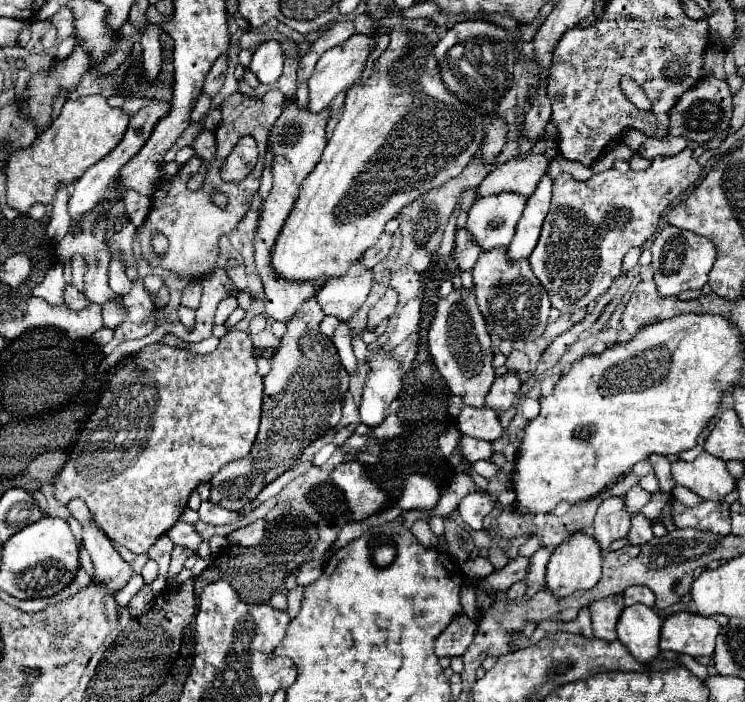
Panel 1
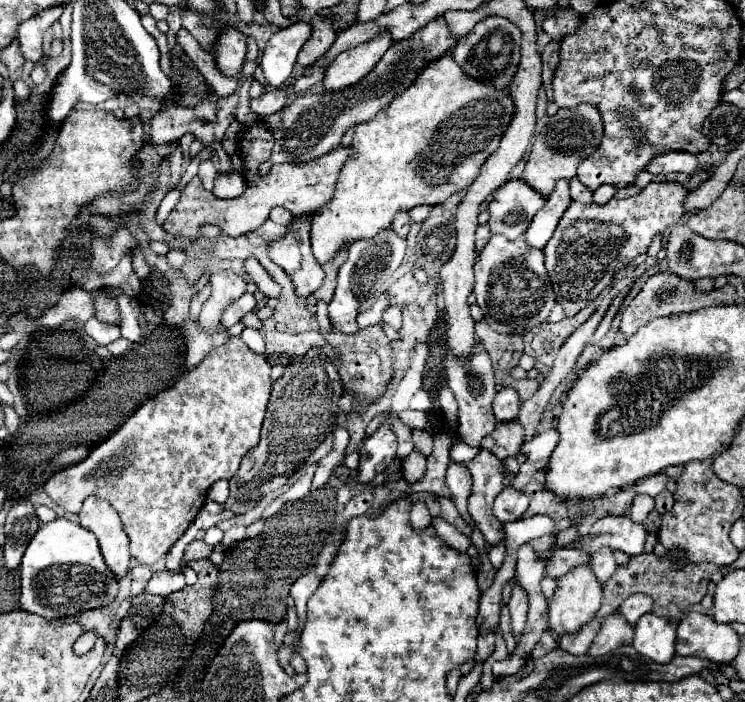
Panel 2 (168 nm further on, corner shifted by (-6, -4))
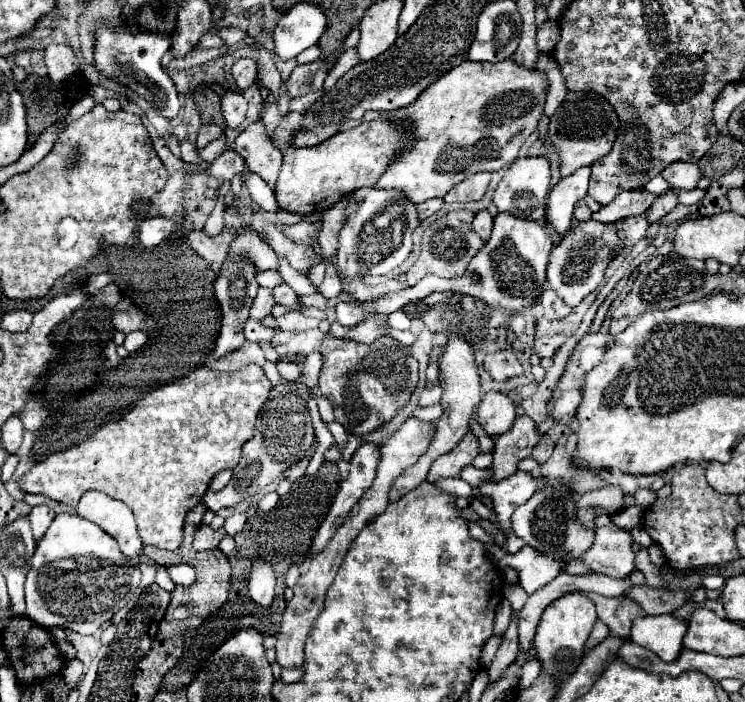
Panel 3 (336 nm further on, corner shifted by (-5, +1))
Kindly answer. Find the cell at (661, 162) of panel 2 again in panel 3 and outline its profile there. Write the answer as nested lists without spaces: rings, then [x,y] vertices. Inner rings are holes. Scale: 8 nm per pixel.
[[[673,162],[663,168],[661,176],[677,190],[693,190],[701,178],[701,170],[693,162]]]

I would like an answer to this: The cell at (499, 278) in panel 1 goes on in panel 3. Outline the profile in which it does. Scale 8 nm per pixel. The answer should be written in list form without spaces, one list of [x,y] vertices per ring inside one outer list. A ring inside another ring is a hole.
[[[497,214],[491,238],[475,254],[475,258],[471,258],[467,270],[461,276],[445,279],[428,274],[413,287],[369,300],[364,305],[339,303],[335,306],[336,320],[342,326],[354,326],[369,315],[375,313],[389,315],[409,302],[416,302],[434,292],[446,291],[475,296],[483,304],[487,304],[489,310],[503,310],[503,312],[517,314],[527,306],[531,306],[543,294],[545,270],[547,270],[551,246],[553,246],[551,230],[547,230],[543,222],[521,220],[511,214]]]

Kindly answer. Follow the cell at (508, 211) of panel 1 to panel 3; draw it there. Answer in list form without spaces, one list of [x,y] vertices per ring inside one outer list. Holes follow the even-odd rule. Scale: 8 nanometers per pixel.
[[[519,158],[511,164],[511,168],[505,172],[503,180],[493,192],[493,204],[499,212],[515,214],[523,220],[543,220],[545,210],[545,198],[551,188],[551,172],[549,172],[549,160],[547,158]]]

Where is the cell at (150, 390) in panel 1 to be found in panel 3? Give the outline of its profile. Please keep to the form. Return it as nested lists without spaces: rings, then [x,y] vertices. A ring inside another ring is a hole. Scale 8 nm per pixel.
[[[257,364],[233,372],[217,372],[205,366],[197,368],[191,374],[145,394],[125,414],[125,418],[103,424],[103,428],[99,428],[91,438],[37,462],[21,478],[21,488],[25,492],[49,496],[71,508],[77,506],[85,490],[101,490],[103,494],[125,502],[133,510],[143,546],[175,550],[183,538],[185,514],[203,500],[211,478],[221,470],[233,470],[237,466],[241,446],[255,434],[261,404],[267,400],[271,388],[269,378]]]

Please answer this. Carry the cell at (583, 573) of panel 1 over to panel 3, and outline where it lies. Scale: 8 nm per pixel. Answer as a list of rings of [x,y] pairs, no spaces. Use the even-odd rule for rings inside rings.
[[[571,592],[563,594],[555,602],[551,602],[539,620],[537,634],[535,634],[535,648],[537,648],[537,658],[541,660],[543,670],[549,674],[555,674],[555,678],[565,680],[569,674],[573,674],[581,662],[583,656],[583,646],[585,640],[597,620],[595,604],[585,592]]]

